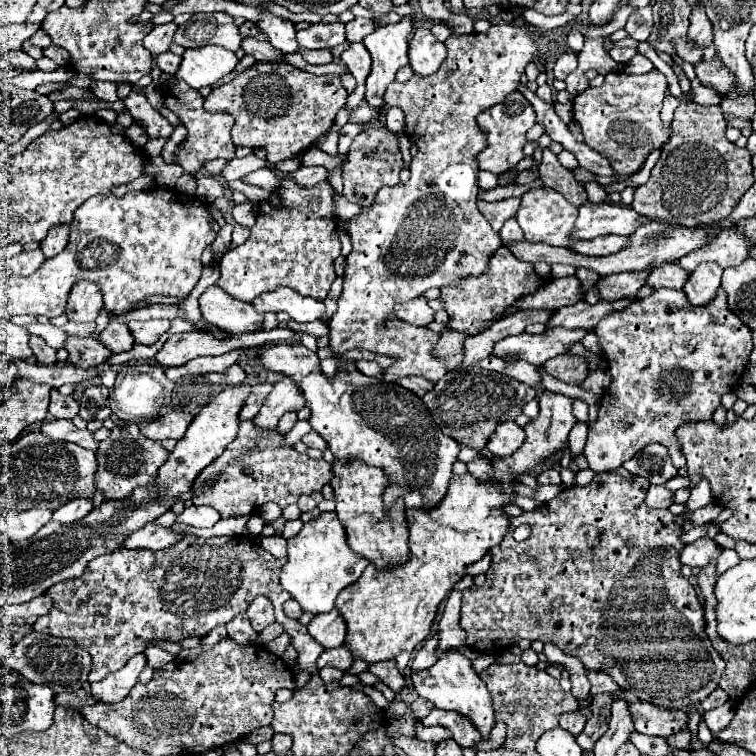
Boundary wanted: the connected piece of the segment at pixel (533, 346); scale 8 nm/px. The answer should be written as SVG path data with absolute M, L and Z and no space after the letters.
M560 326L546 328L536 336L522 332L498 342L498 346L494 346L494 356L504 358L508 354L514 354L534 366L542 366L546 360L568 352L572 344L582 342L588 332L590 330L566 330Z

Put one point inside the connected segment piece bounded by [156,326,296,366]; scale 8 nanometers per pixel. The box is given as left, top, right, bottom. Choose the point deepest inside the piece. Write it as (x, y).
(179, 348)

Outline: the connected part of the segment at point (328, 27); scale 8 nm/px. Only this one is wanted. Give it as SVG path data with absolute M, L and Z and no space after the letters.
M332 22L332 24L312 24L306 30L298 32L298 44L302 48L310 48L310 50L318 50L318 48L334 48L338 44L346 42L346 30L344 30L344 22Z

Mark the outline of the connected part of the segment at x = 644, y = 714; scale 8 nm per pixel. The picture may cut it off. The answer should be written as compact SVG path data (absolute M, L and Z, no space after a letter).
M630 702L628 712L632 714L634 728L648 736L670 736L686 728L688 716L684 710L666 710L650 702Z

